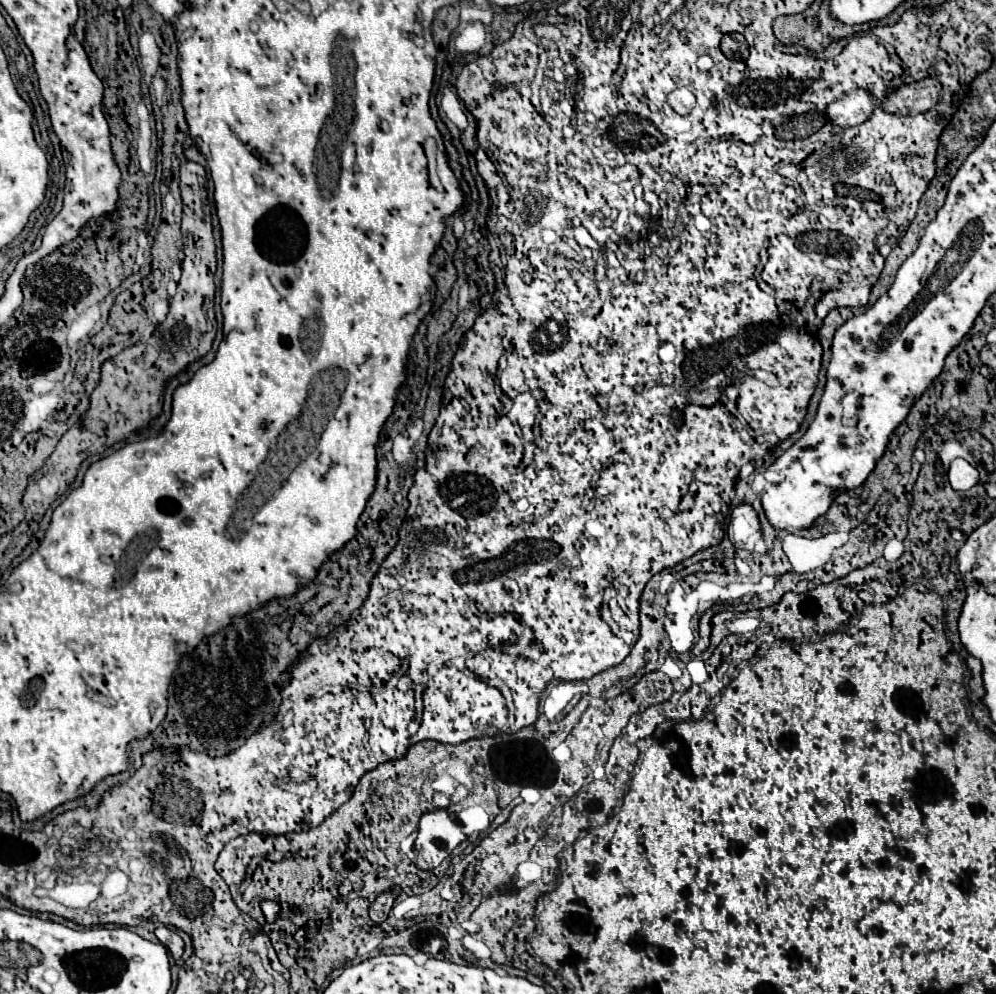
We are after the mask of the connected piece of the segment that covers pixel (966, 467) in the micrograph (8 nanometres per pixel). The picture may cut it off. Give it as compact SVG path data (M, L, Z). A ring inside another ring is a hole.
M955 460L949 468L949 482L955 490L969 490L979 482L979 472L967 460Z

